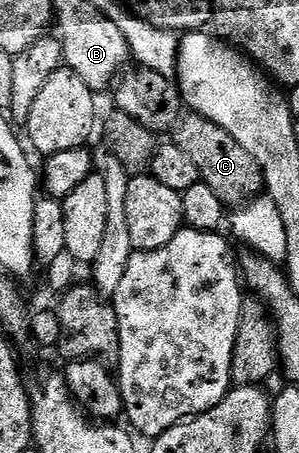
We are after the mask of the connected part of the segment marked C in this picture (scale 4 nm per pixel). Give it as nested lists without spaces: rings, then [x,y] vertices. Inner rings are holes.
[[[186,113],[174,126],[171,141],[186,152],[195,166],[199,168],[201,181],[214,191],[215,196],[219,197],[225,207],[239,208],[264,191],[264,178],[258,162],[225,129],[219,128],[217,124],[204,118],[202,114]]]

